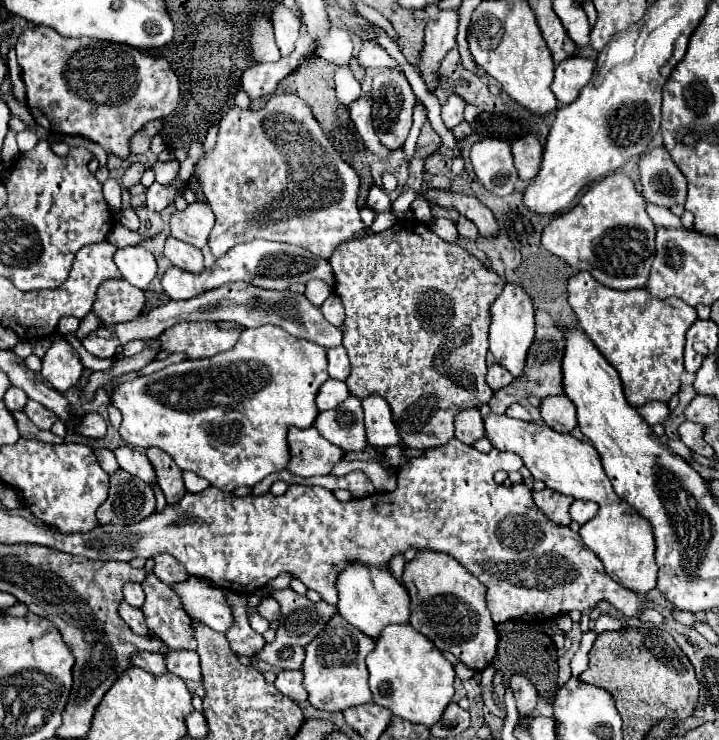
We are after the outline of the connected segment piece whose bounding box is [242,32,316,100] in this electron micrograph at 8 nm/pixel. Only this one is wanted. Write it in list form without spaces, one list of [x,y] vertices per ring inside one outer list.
[[[306,32],[304,36],[298,38],[296,48],[290,56],[282,56],[278,62],[272,64],[254,64],[252,68],[246,68],[246,72],[242,74],[242,90],[250,96],[250,100],[272,94],[278,82],[284,80],[298,66],[302,58],[308,58],[308,54],[312,54],[314,48],[316,44]]]

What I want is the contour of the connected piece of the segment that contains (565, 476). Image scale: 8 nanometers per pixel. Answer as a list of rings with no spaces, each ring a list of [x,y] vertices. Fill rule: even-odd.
[[[488,414],[484,418],[486,436],[498,450],[518,454],[526,468],[532,472],[536,480],[542,480],[548,488],[558,490],[573,498],[594,500],[600,508],[594,520],[586,522],[580,528],[582,542],[602,560],[608,576],[622,584],[624,588],[634,590],[636,594],[648,594],[656,586],[658,568],[654,564],[654,532],[648,520],[640,516],[634,508],[630,508],[618,494],[612,490],[612,484],[602,468],[600,454],[588,442],[574,438],[572,434],[560,434],[546,424],[522,422],[508,416]]]

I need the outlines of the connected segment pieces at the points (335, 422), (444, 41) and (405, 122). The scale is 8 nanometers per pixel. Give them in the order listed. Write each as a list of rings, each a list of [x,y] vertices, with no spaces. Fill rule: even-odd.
[[[352,394],[338,408],[320,412],[314,428],[318,428],[320,434],[344,450],[360,452],[368,446],[360,400]]]
[[[458,8],[454,10],[440,10],[438,18],[430,20],[426,26],[426,36],[424,36],[424,52],[420,60],[420,74],[428,86],[430,92],[436,90],[436,68],[446,56],[450,48],[456,46],[456,34],[458,34]]]
[[[386,70],[380,72],[378,76],[374,76],[374,84],[372,84],[372,98],[374,98],[374,106],[372,106],[372,122],[374,122],[374,130],[376,136],[380,138],[380,142],[388,148],[388,150],[398,150],[404,146],[404,140],[408,138],[410,126],[412,126],[412,108],[416,102],[416,96],[408,84],[408,80],[396,72],[396,70]]]

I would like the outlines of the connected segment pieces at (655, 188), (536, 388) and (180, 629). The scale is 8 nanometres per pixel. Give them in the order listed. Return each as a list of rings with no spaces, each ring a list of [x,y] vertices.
[[[664,146],[654,148],[640,160],[640,184],[644,198],[658,206],[684,206],[686,202],[686,178],[678,172]]]
[[[538,326],[524,364],[526,386],[532,394],[540,394],[536,398],[562,394],[562,388],[560,388],[562,352],[564,352],[562,328]]]
[[[148,572],[142,588],[146,592],[142,612],[150,632],[172,650],[196,648],[190,616],[186,614],[178,594],[170,588],[170,584],[164,584],[158,576]]]

